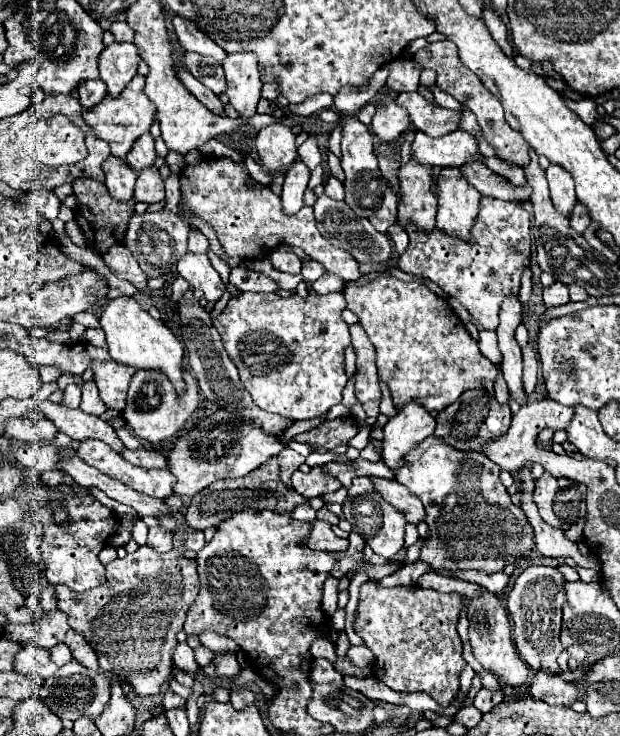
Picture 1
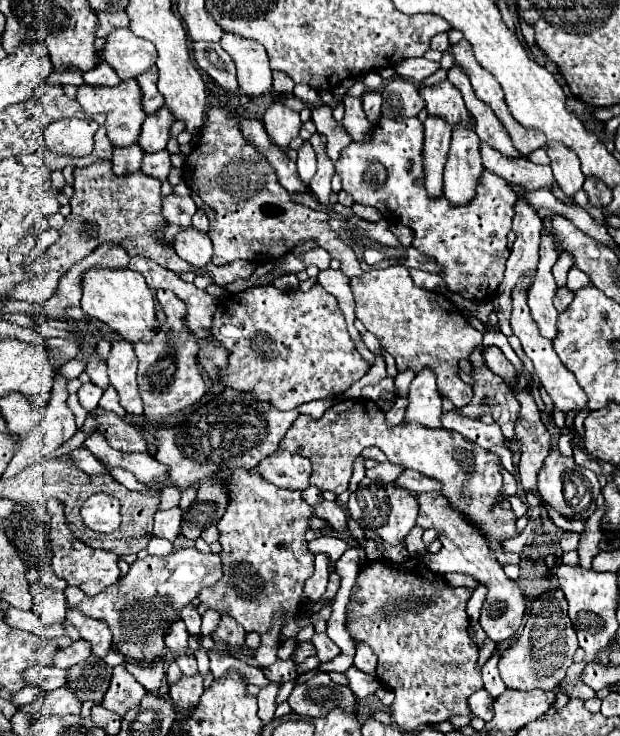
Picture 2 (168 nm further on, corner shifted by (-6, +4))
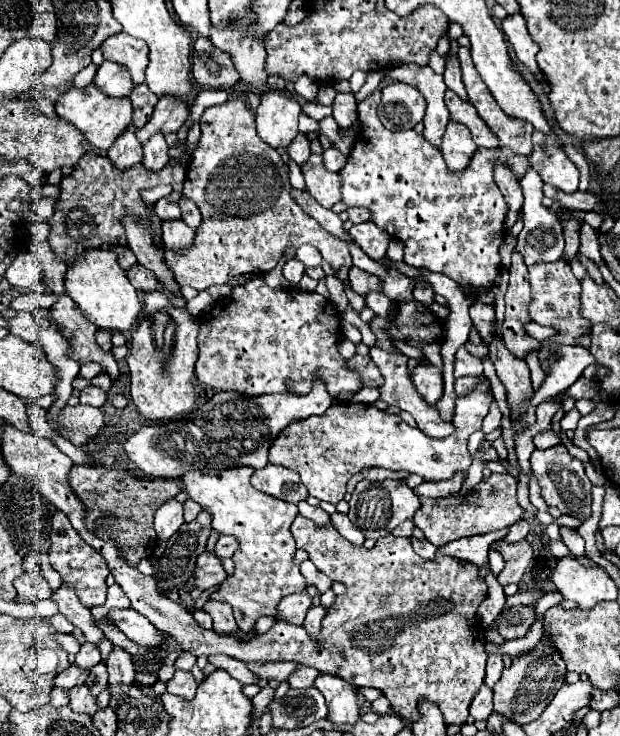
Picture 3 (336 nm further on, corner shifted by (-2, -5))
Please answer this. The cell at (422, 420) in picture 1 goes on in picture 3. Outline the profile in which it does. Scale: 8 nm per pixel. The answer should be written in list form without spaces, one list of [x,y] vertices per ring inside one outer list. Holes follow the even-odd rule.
[[[418,365],[410,371],[412,381],[418,389],[420,395],[424,395],[424,399],[430,405],[436,405],[438,399],[442,397],[442,389],[444,389],[444,381],[442,381],[442,371],[434,365]]]

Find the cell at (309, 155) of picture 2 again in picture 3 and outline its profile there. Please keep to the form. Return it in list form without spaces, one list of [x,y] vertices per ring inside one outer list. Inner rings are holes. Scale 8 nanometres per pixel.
[[[298,133],[296,139],[288,145],[288,155],[302,165],[310,157],[310,137],[306,133]]]

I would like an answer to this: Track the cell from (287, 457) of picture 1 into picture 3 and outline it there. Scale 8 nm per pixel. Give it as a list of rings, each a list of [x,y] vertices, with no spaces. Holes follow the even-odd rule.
[[[266,465],[264,469],[254,471],[252,485],[266,495],[272,495],[294,505],[308,497],[308,491],[302,485],[300,475],[280,465]]]

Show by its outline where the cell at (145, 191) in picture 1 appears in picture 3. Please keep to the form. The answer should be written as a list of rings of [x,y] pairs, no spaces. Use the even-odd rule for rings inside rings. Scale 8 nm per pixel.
[[[156,133],[148,139],[148,143],[144,143],[144,167],[146,169],[152,169],[152,171],[158,171],[162,169],[166,163],[168,163],[168,145],[164,141],[164,135],[162,133]]]

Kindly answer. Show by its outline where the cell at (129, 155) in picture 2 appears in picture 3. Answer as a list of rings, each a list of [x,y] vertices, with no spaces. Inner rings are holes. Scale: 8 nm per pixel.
[[[130,125],[126,131],[118,135],[114,145],[108,149],[108,159],[118,169],[128,169],[134,163],[142,161],[142,143],[136,139],[136,127]]]

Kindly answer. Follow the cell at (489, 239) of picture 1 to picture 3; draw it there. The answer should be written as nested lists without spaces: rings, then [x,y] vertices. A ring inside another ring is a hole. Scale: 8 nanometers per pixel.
[[[376,89],[366,99],[358,101],[358,121],[360,131],[354,143],[354,149],[348,157],[348,163],[340,171],[342,175],[342,201],[346,205],[368,207],[374,215],[374,223],[384,229],[388,235],[396,237],[404,243],[404,263],[416,269],[428,269],[432,273],[442,273],[454,279],[462,291],[476,293],[482,287],[492,287],[496,275],[500,273],[500,253],[498,247],[504,241],[504,217],[508,213],[508,205],[494,181],[494,165],[502,163],[510,169],[530,169],[528,157],[514,155],[508,147],[500,149],[484,149],[478,147],[470,159],[470,165],[464,171],[452,173],[446,169],[442,153],[436,145],[428,143],[416,131],[388,131],[378,115],[376,107],[380,103],[382,91]]]

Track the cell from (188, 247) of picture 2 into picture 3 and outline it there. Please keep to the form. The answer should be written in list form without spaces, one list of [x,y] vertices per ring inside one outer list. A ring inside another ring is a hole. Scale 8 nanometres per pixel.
[[[166,219],[162,221],[162,239],[166,249],[186,251],[194,241],[194,229],[190,229],[180,219]]]

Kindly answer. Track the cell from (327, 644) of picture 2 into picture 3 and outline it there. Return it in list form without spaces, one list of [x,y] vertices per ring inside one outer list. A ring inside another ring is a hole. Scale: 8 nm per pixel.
[[[312,605],[310,609],[308,609],[308,615],[306,615],[306,621],[304,621],[304,629],[306,631],[310,631],[312,635],[314,633],[318,633],[320,631],[320,621],[322,621],[322,617],[326,615],[326,609],[322,607],[322,605]]]

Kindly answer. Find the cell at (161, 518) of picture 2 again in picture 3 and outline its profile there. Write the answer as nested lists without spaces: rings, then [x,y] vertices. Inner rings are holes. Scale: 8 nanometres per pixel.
[[[176,499],[166,501],[166,503],[156,511],[156,517],[154,517],[154,527],[156,527],[158,539],[160,539],[160,541],[170,539],[170,537],[180,529],[182,523],[184,523],[182,503],[176,501]]]

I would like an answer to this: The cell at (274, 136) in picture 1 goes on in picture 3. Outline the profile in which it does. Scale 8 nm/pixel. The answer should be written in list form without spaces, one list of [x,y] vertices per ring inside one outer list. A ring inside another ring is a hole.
[[[266,91],[260,95],[260,105],[256,109],[258,135],[274,149],[288,147],[298,135],[298,115],[300,103],[282,91]]]

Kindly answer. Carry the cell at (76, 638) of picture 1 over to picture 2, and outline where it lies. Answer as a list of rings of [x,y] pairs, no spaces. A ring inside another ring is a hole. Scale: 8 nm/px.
[[[68,610],[68,622],[80,632],[80,638],[90,644],[92,654],[104,658],[112,646],[112,634],[104,622],[98,622],[94,618],[86,618],[84,614],[78,614],[78,610]]]

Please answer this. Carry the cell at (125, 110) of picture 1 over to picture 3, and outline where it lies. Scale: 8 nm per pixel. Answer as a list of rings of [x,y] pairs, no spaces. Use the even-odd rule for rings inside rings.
[[[96,85],[80,87],[80,89],[70,89],[64,95],[58,97],[56,101],[56,113],[58,117],[66,119],[70,125],[74,125],[88,143],[92,143],[98,149],[108,151],[114,139],[128,127],[132,125],[132,105],[130,99],[118,99],[102,93]]]

